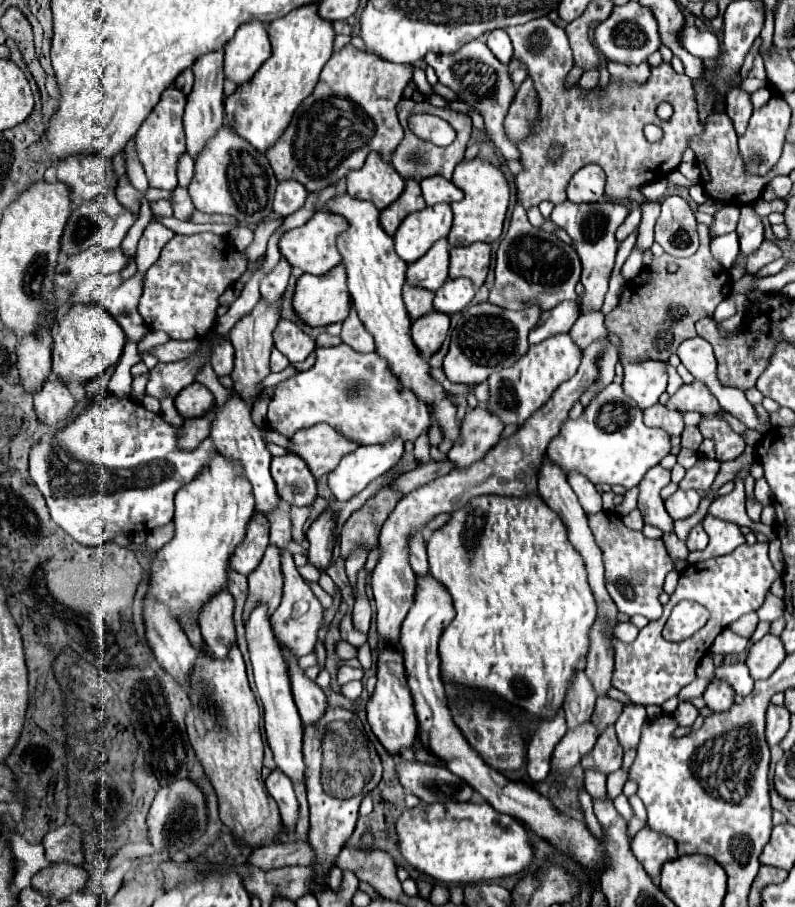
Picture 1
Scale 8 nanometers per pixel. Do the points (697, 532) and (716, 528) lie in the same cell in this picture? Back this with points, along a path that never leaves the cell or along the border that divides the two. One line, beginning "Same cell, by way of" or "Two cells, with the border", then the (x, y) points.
Two cells, with the border (689, 552), (703, 551), (708, 546), (709, 537), (706, 531), (704, 531), (704, 528), (701, 526), (701, 524)

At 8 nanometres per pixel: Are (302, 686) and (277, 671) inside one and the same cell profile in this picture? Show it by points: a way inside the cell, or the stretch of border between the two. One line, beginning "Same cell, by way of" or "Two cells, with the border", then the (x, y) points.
Two cells, with the border (280, 643), (282, 657), (285, 658), (286, 665), (288, 666), (292, 695), (296, 702), (298, 713), (300, 713), (302, 718), (302, 723), (305, 726)

